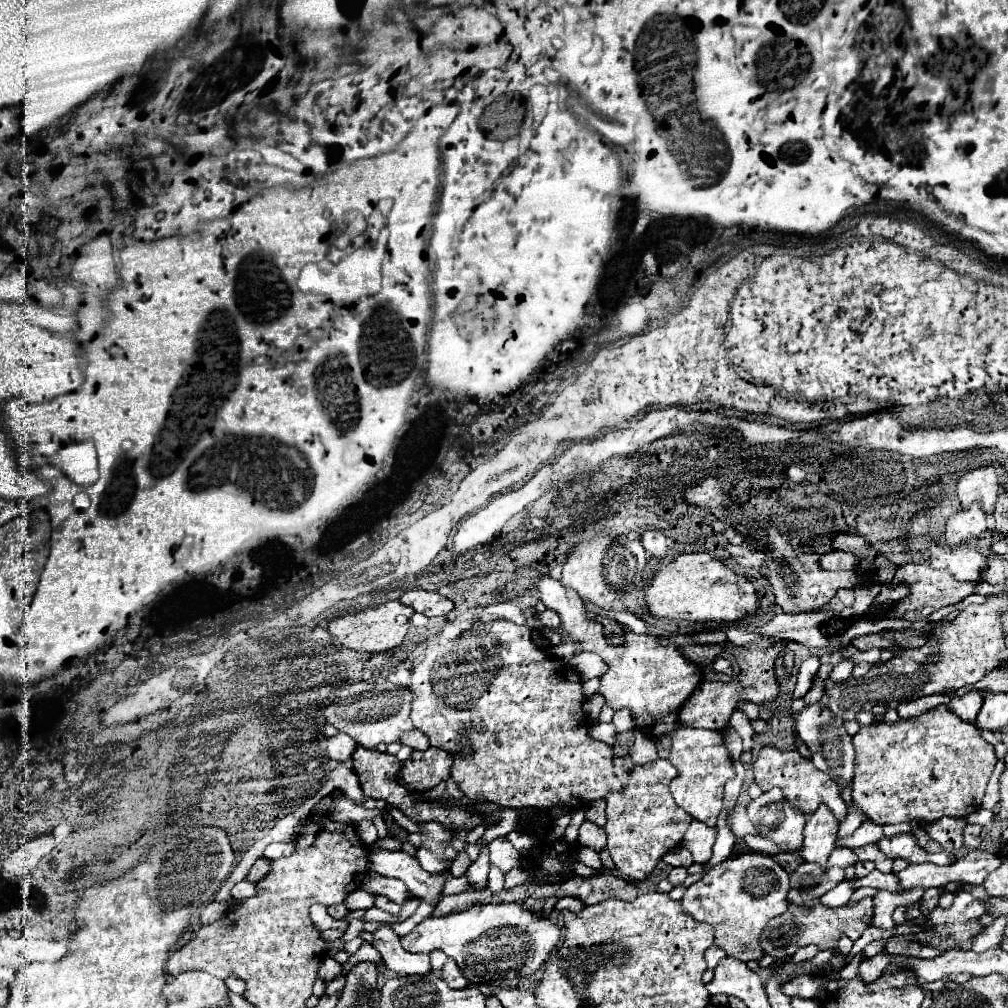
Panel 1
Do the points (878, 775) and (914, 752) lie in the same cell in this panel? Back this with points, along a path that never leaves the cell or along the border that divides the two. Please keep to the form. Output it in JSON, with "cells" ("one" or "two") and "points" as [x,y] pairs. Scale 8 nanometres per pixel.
{"cells":"one","points":[[892,776]]}

